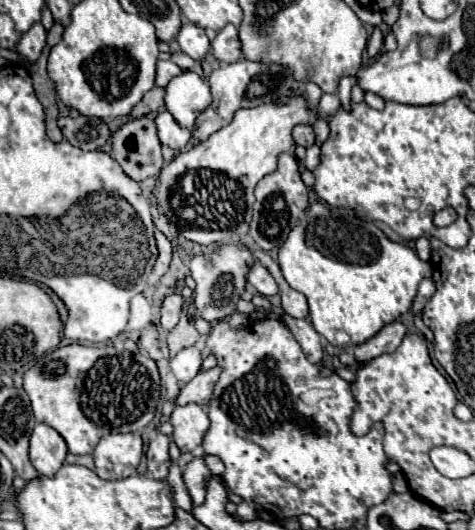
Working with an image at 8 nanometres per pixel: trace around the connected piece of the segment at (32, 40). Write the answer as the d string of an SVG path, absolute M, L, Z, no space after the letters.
M35 23L19 41L17 45L17 53L21 53L23 57L27 57L29 61L37 61L37 57L41 55L43 47L45 47L45 37L47 31L41 23Z

